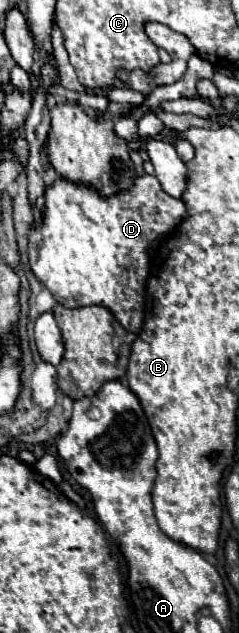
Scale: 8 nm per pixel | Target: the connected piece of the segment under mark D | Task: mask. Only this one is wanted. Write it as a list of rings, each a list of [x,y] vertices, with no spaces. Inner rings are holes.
[[[144,174],[144,176],[136,176],[132,180],[132,186],[124,192],[116,192],[112,196],[100,196],[100,192],[96,192],[92,186],[86,184],[78,184],[78,182],[70,182],[66,178],[58,178],[52,186],[46,188],[44,192],[44,216],[40,220],[36,220],[28,232],[28,260],[30,260],[30,268],[36,274],[36,278],[54,294],[56,302],[60,302],[66,308],[78,308],[78,306],[88,306],[88,304],[98,304],[98,306],[106,306],[114,312],[116,320],[130,332],[140,332],[142,328],[142,320],[144,320],[144,292],[146,292],[146,280],[148,280],[148,272],[150,272],[150,246],[156,238],[160,238],[162,234],[172,232],[180,220],[186,216],[186,206],[182,200],[176,200],[172,196],[168,196],[162,188],[160,182],[156,180],[156,176]]]

